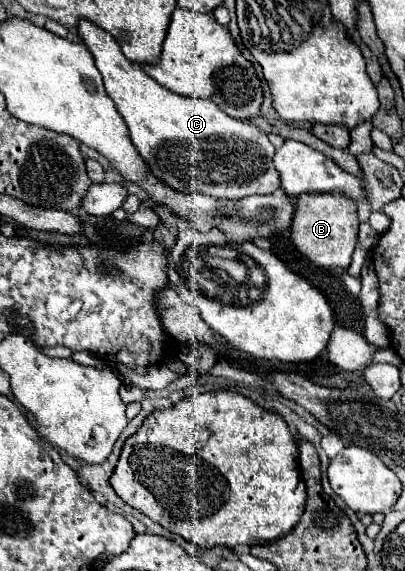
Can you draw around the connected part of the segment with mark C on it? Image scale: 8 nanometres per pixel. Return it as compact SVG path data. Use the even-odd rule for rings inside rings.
M80 20L78 34L82 42L86 44L86 48L92 52L96 66L102 72L106 92L114 100L118 112L124 116L136 150L140 152L140 156L146 160L146 164L156 172L156 176L164 184L180 192L202 192L214 198L232 198L232 200L252 196L252 194L270 194L280 188L280 178L272 162L276 148L270 144L268 136L260 128L256 128L250 122L230 118L212 100L180 96L180 94L166 90L156 80L152 80L142 70L140 64L130 62L122 54L116 40L108 32L94 26L92 22Z

